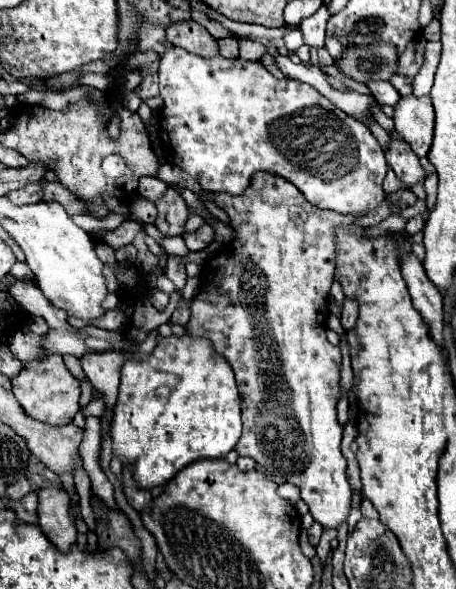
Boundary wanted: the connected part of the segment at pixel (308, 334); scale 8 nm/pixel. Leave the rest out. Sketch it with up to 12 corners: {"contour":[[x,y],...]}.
{"contour":[[290,181],[216,193],[238,237],[186,331],[236,375],[252,457],[348,521],[324,329],[336,229]]}

